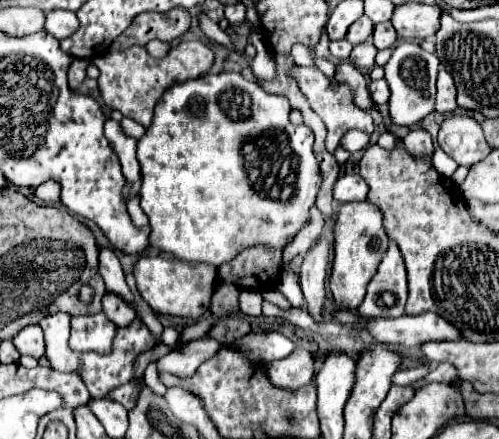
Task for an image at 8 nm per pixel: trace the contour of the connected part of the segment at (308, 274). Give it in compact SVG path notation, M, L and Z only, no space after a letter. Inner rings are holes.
M323 236L315 240L315 244L303 254L303 264L301 264L301 290L307 300L307 308L311 316L321 322L321 310L325 302L325 280L327 280L327 266L329 266L329 244Z

